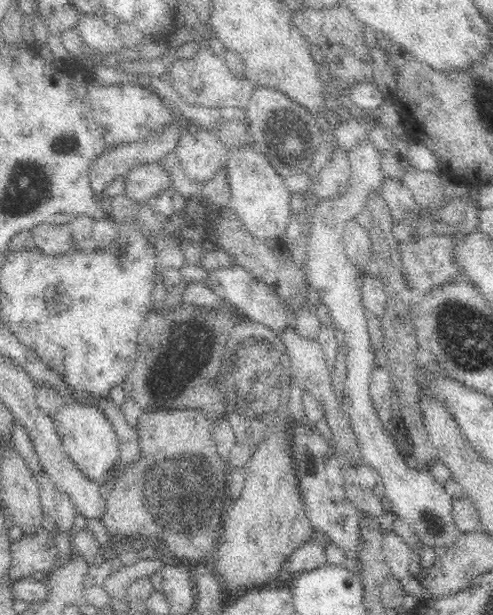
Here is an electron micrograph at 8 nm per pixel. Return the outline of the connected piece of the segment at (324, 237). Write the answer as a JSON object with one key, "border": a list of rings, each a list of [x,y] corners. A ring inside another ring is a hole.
{"border":[[[371,141],[349,150],[348,156],[351,166],[351,187],[348,193],[317,204],[315,211],[311,211],[304,270],[311,285],[319,291],[322,302],[328,307],[336,327],[343,331],[346,377],[343,397],[345,404],[342,409],[356,437],[361,463],[377,472],[378,491],[389,499],[391,513],[396,518],[405,521],[426,547],[449,549],[455,545],[459,537],[452,518],[452,498],[445,488],[431,477],[428,470],[423,467],[409,468],[407,460],[399,452],[399,444],[392,426],[386,426],[381,422],[370,398],[369,381],[376,366],[375,351],[369,342],[367,313],[362,306],[358,275],[355,265],[345,253],[343,233],[345,223],[366,208],[367,195],[382,185],[382,156],[373,148]],[[431,525],[435,525],[435,533],[431,533]]]}

